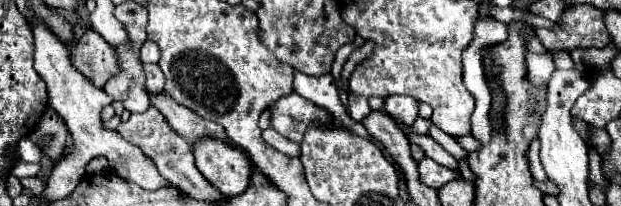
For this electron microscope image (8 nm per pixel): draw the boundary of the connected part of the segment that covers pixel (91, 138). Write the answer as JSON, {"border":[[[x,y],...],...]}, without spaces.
{"border":[[[33,16],[33,36],[35,36],[35,70],[37,74],[45,80],[47,84],[47,94],[49,94],[49,106],[65,120],[71,136],[73,136],[73,152],[69,152],[61,162],[59,162],[59,176],[75,176],[75,186],[83,180],[85,168],[91,158],[95,156],[105,156],[111,164],[111,170],[117,172],[121,178],[131,180],[147,190],[157,190],[159,186],[165,184],[165,178],[157,172],[155,164],[131,142],[127,142],[119,132],[107,130],[101,120],[101,110],[103,106],[111,104],[113,100],[99,88],[95,88],[89,78],[79,74],[71,62],[69,62],[69,52],[67,48],[43,26],[43,22]]]}

